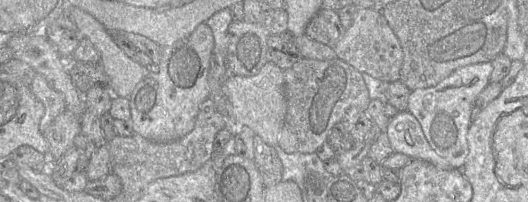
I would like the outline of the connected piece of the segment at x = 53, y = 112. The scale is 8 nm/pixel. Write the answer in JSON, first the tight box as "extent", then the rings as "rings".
{"extent":[31,73,66,134],"rings":[[[36,73],[31,85],[34,96],[43,104],[44,115],[40,121],[39,130],[44,134],[53,120],[66,110],[63,96],[54,90],[46,79]]]}

